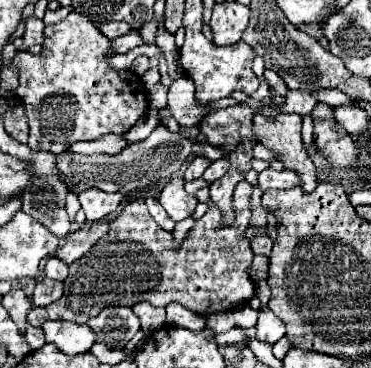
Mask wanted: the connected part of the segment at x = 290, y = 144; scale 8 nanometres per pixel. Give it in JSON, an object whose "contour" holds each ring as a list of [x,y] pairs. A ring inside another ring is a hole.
{"contour":[[[255,115],[253,117],[253,131],[259,137],[259,141],[269,147],[269,151],[273,151],[273,155],[281,155],[281,161],[285,165],[285,169],[291,169],[299,175],[301,179],[301,189],[305,193],[313,193],[317,187],[317,175],[315,175],[315,165],[309,159],[307,151],[301,145],[301,117],[299,115],[279,115],[279,117],[263,117],[263,115]]]}

